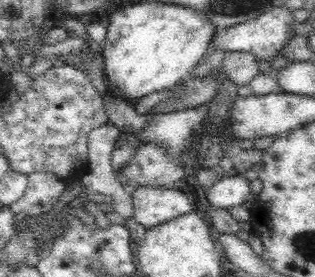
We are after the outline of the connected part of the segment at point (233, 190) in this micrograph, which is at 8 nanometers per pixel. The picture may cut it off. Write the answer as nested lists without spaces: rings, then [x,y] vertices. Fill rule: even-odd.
[[[244,175],[225,176],[213,182],[206,191],[208,205],[217,209],[247,208],[247,196],[251,193],[249,180]]]

